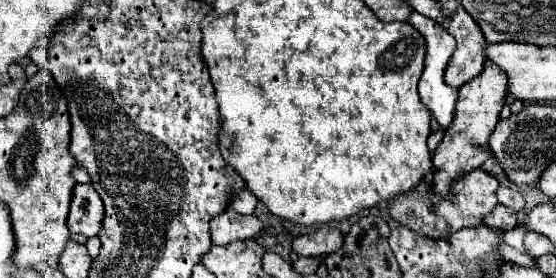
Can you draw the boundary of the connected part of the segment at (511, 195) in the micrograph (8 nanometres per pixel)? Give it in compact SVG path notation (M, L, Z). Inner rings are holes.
M500 186L496 194L498 194L498 202L500 202L500 204L510 206L510 208L516 210L516 212L524 208L524 198L522 198L522 194L520 194L518 190L514 190L514 188L508 186Z

